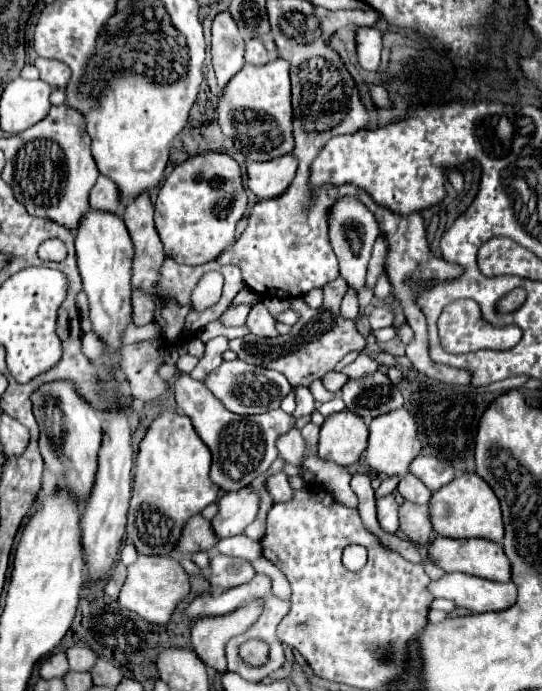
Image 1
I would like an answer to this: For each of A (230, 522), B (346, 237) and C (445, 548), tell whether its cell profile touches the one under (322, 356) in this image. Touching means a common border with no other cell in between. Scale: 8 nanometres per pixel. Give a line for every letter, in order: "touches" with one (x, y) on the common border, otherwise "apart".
A: apart
B: touches (344, 281)
C: apart

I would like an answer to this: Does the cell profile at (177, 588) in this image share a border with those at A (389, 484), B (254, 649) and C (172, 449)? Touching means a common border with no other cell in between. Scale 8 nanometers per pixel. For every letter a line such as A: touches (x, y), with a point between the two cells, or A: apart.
A: apart
B: apart
C: touches (155, 554)

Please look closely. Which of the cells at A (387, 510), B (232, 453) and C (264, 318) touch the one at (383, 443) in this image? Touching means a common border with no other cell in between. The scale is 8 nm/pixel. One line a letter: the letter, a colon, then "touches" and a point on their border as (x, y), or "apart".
A: apart
B: apart
C: apart

